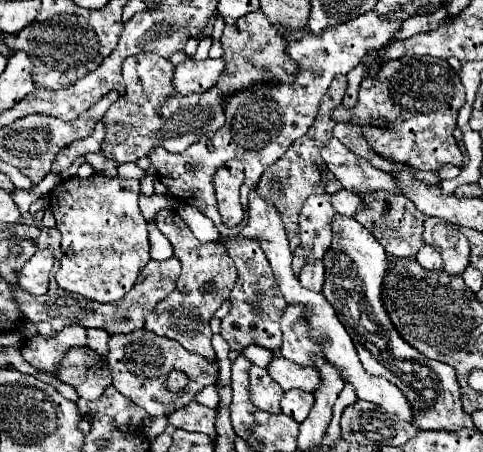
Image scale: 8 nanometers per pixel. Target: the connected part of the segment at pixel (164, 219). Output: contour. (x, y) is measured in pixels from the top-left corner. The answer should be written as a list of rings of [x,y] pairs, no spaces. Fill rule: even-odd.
[[[162,210],[156,214],[156,226],[160,232],[170,240],[174,254],[182,262],[182,274],[176,280],[176,288],[170,296],[158,302],[158,306],[146,316],[146,330],[172,338],[178,344],[182,344],[186,350],[206,358],[214,360],[214,348],[210,344],[212,330],[210,330],[210,318],[220,308],[224,300],[228,300],[228,294],[232,290],[232,284],[236,280],[236,268],[230,256],[226,256],[220,242],[198,242],[186,222],[174,212],[174,210]]]

